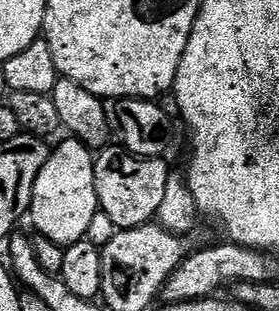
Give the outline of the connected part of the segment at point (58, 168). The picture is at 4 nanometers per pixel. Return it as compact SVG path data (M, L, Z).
M66 137L66 142L61 142L52 147L49 158L43 164L38 179L35 180L33 202L29 206L28 217L33 217L33 226L36 233L47 240L55 240L60 246L70 246L82 241L91 228L91 219L99 213L97 197L95 196L95 168L93 167L94 151L84 146L78 138Z

